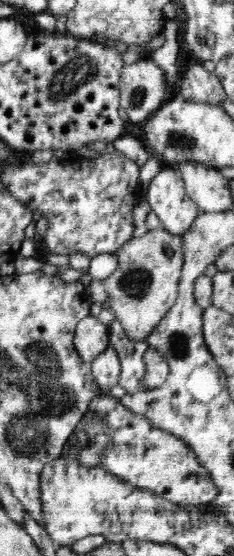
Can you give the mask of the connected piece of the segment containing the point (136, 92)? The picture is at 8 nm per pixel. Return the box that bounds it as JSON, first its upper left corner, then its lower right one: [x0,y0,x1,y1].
[119,56,168,124]

